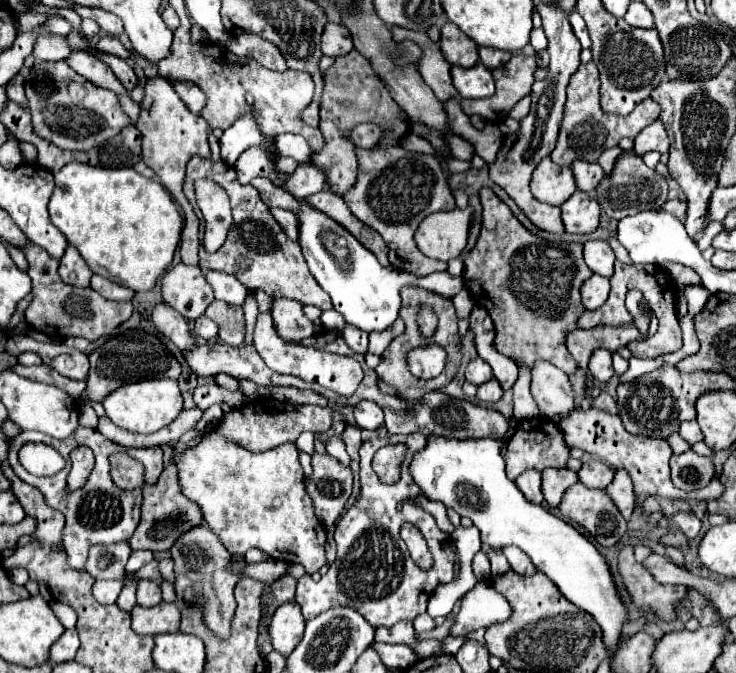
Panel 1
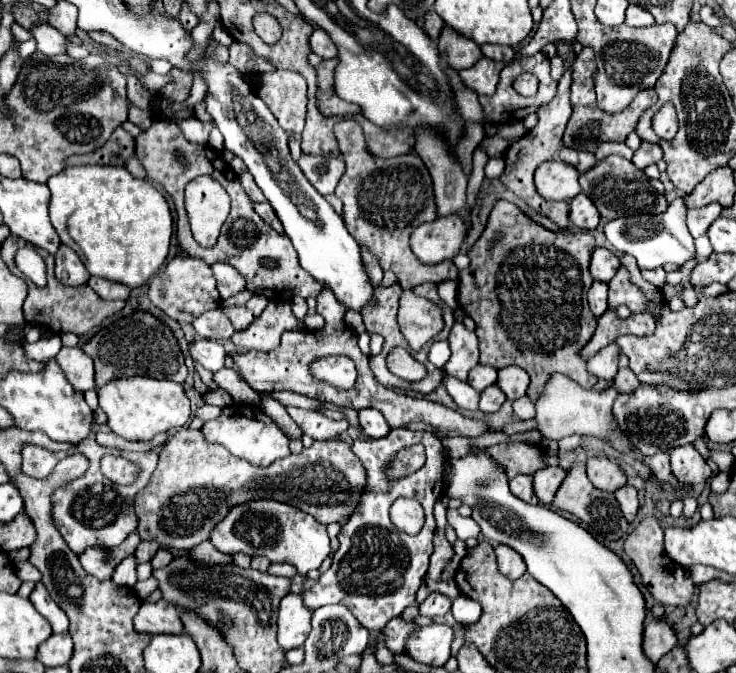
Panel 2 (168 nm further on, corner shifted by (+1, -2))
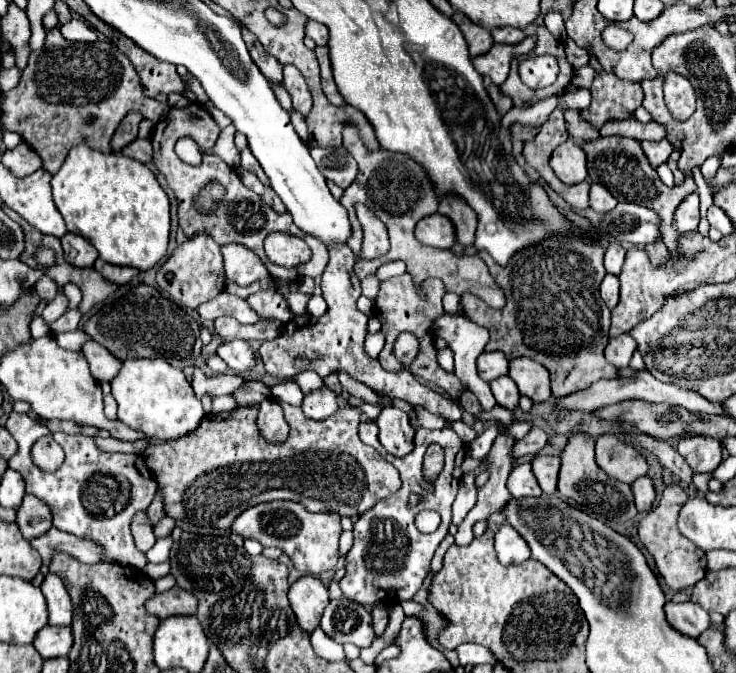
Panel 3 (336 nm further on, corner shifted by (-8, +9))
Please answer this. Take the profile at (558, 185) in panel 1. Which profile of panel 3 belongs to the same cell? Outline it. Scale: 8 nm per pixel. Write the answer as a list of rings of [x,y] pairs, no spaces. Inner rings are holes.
[[[565,141],[553,151],[551,169],[567,185],[585,181],[587,179],[587,159],[585,159],[583,149],[575,141]]]

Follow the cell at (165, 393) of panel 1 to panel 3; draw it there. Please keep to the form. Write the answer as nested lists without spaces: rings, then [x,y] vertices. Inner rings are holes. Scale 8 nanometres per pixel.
[[[127,359],[121,371],[111,381],[111,393],[117,401],[117,419],[139,429],[147,437],[155,439],[177,439],[191,433],[205,417],[201,401],[195,397],[191,383],[185,379],[183,371],[173,369],[163,359]]]

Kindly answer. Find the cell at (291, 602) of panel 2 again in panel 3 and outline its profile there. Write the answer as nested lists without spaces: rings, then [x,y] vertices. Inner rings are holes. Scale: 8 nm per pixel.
[[[303,575],[291,585],[289,601],[299,627],[305,633],[311,633],[313,629],[319,627],[321,613],[329,603],[329,593],[327,587],[317,577]]]

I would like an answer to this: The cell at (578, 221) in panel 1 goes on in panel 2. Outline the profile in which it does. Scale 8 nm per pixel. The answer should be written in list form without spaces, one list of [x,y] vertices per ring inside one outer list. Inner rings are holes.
[[[582,192],[570,204],[570,222],[582,230],[594,230],[600,222],[600,212],[596,210],[594,202]]]

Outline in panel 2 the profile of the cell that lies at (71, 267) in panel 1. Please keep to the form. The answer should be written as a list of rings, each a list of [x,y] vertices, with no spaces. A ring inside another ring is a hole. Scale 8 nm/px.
[[[62,244],[54,258],[56,258],[56,278],[58,280],[62,280],[68,286],[86,284],[90,274],[86,272],[86,266],[82,264],[80,256],[72,248]]]

